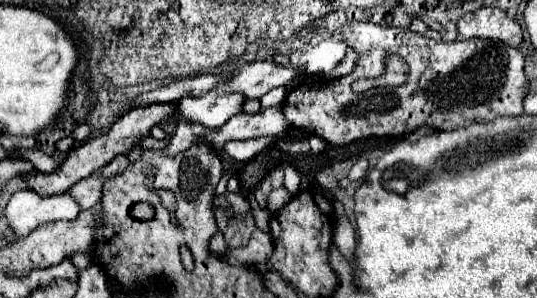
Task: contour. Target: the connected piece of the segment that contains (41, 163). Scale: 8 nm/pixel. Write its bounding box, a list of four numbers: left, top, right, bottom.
[16,147,62,173]

